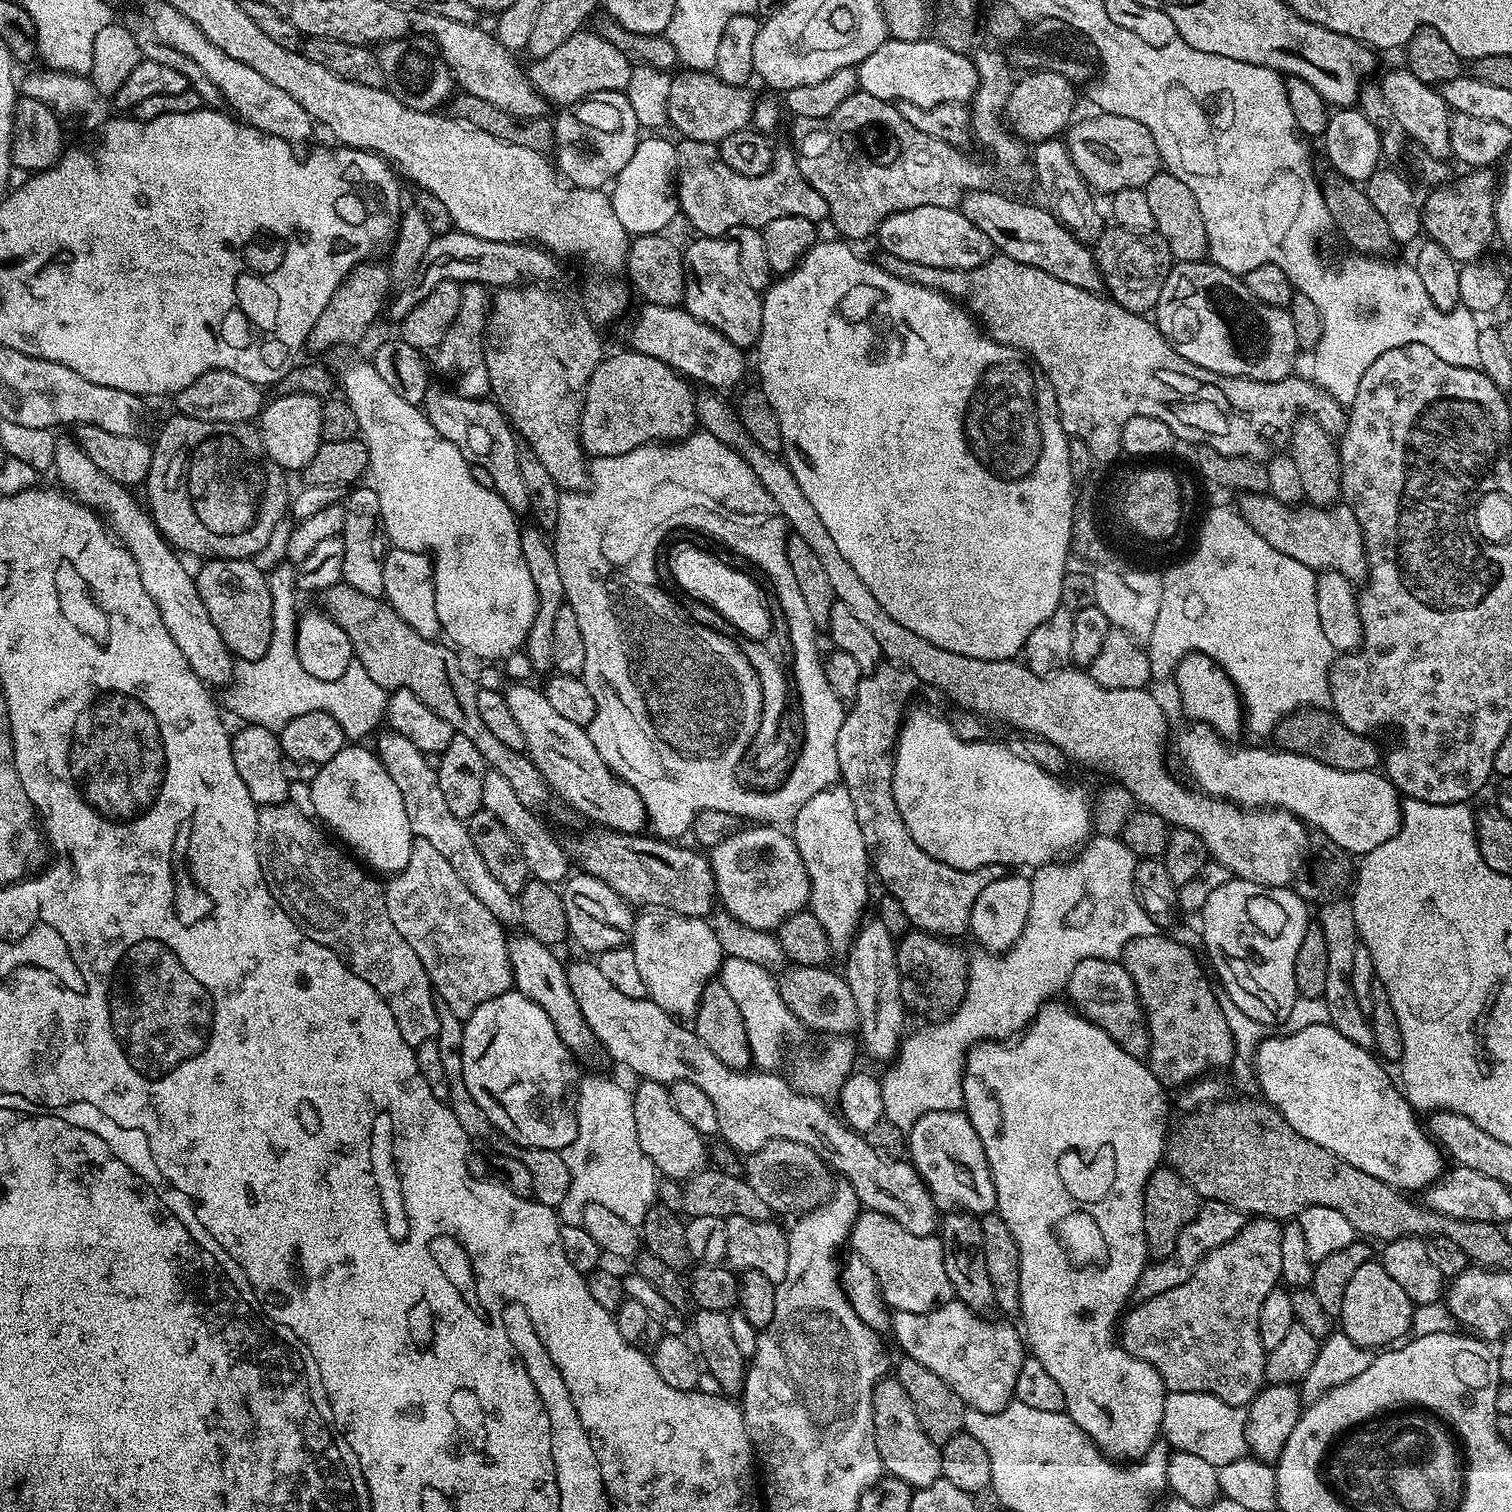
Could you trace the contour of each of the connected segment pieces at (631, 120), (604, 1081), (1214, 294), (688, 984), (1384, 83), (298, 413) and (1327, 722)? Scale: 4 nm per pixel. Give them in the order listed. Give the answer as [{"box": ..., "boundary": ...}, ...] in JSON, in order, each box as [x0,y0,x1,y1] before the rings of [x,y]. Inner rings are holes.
[{"box":[553,91,642,189],"boundary":[[[600,91],[598,95],[582,100],[574,107],[563,107],[559,112],[553,121],[554,164],[559,175],[578,188],[601,189],[611,183],[630,161],[642,138],[642,127],[625,91]]]},{"box":[558,1076,658,1224],"boundary":[[[588,1076],[579,1081],[575,1101],[578,1134],[562,1152],[572,1181],[568,1196],[558,1208],[561,1221],[579,1221],[585,1206],[601,1204],[614,1210],[622,1222],[643,1224],[646,1214],[658,1200],[658,1173],[638,1146],[632,1092],[615,1084],[608,1076]]]},{"box":[1154,262,1298,382],"boundary":[[[1176,262],[1173,263],[1170,274],[1166,278],[1166,286],[1162,286],[1162,294],[1158,294],[1158,302],[1154,309],[1154,323],[1159,328],[1165,338],[1170,341],[1172,348],[1178,350],[1178,354],[1182,354],[1182,358],[1186,358],[1190,362],[1194,362],[1194,366],[1202,366],[1211,372],[1217,372],[1223,376],[1246,376],[1249,380],[1261,380],[1262,382],[1278,382],[1284,380],[1287,376],[1293,375],[1296,364],[1296,352],[1298,353],[1298,345],[1294,338],[1294,322],[1292,315],[1288,313],[1287,308],[1275,308],[1266,302],[1262,302],[1258,298],[1254,298],[1254,294],[1250,294],[1250,290],[1246,290],[1243,279],[1241,277],[1230,274],[1226,270],[1222,270],[1211,262]]]},{"box":[630,908,726,1017],"boundary":[[[644,908],[641,913],[636,916],[632,927],[630,947],[634,950],[634,963],[642,973],[642,980],[646,982],[647,999],[653,1000],[659,1008],[666,1010],[671,1016],[695,1017],[702,990],[717,979],[720,966],[726,959],[711,923],[703,916],[683,916],[665,908]]]},{"box":[1378,66,1453,162],"boundary":[[[1407,66],[1390,69],[1384,77],[1379,77],[1378,83],[1382,94],[1386,94],[1386,103],[1389,104],[1390,110],[1394,110],[1394,118],[1398,118],[1409,141],[1417,140],[1428,151],[1429,157],[1441,162],[1447,161],[1452,156],[1450,122],[1453,111],[1439,90],[1422,82],[1422,78],[1414,78]]]},{"box":[258,392,323,473],"boundary":[[[291,392],[269,399],[258,417],[258,431],[266,446],[266,454],[289,473],[307,469],[309,462],[318,454],[323,441],[323,408],[321,397],[305,392]]]},{"box":[1274,710,1382,772],"boundary":[[[1301,710],[1283,717],[1274,733],[1274,740],[1281,749],[1301,752],[1338,770],[1370,772],[1379,769],[1382,764],[1382,748],[1375,744],[1375,739],[1354,734],[1328,710]]]}]

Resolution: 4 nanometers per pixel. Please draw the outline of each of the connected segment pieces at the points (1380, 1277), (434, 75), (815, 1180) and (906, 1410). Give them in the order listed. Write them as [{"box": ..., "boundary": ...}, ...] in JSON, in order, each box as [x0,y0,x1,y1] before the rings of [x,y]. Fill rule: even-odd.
[{"box":[1338,1258,1413,1350],"boundary":[[[1373,1258],[1358,1266],[1358,1271],[1350,1278],[1342,1294],[1338,1328],[1346,1334],[1346,1338],[1350,1338],[1350,1342],[1361,1344],[1369,1350],[1384,1350],[1403,1341],[1411,1333],[1413,1307],[1406,1290],[1402,1290],[1402,1286],[1386,1274],[1379,1259]]]},{"box":[378,34,454,112],"boundary":[[[413,34],[400,40],[386,40],[379,45],[378,55],[387,91],[396,96],[398,102],[419,112],[439,109],[439,104],[440,107],[447,105],[454,92],[452,72],[440,59],[438,49],[431,39]]]},{"box":[742,1140,834,1218],"boundary":[[[768,1140],[764,1145],[772,1146],[770,1158],[749,1155],[742,1175],[750,1186],[754,1186],[754,1194],[758,1194],[774,1214],[780,1215],[781,1212],[784,1216],[799,1218],[827,1202],[834,1187],[834,1176],[817,1152],[810,1150],[810,1146],[802,1146],[802,1142],[789,1140]]]},{"box":[874,1378,942,1488],"boundary":[[[885,1378],[874,1386],[874,1442],[889,1476],[906,1482],[911,1488],[925,1488],[942,1477],[940,1445],[926,1436],[918,1422],[914,1402],[895,1378]]]}]

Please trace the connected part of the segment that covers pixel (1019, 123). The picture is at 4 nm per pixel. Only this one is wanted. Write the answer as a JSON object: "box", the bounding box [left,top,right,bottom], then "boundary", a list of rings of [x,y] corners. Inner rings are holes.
{"box":[1004,70,1077,142],"boundary":[[[1032,70],[1024,74],[1021,80],[1019,77],[1013,83],[1010,98],[1004,107],[1004,119],[1009,129],[1024,142],[1039,142],[1059,137],[1077,115],[1076,88],[1077,85],[1062,74],[1047,70]]]}

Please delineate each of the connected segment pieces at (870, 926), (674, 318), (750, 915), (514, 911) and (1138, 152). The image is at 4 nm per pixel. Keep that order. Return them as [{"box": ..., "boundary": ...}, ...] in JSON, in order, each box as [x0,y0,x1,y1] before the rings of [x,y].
[{"box":[842,918,906,1061],"boundary":[[[868,918],[861,923],[852,937],[852,943],[846,949],[848,961],[842,967],[842,975],[850,986],[850,994],[854,994],[854,1002],[858,1005],[858,1037],[859,1043],[876,1060],[891,1061],[900,1048],[900,1041],[906,1035],[904,1016],[906,1009],[902,1002],[902,986],[896,961],[897,941],[875,918]]]},{"box":[628,304,745,390],"boundary":[[[644,304],[641,312],[637,314],[636,321],[632,324],[632,329],[628,332],[628,340],[631,351],[650,354],[650,358],[658,358],[666,362],[672,368],[675,368],[682,376],[691,381],[704,384],[712,390],[724,390],[720,388],[732,388],[744,376],[744,356],[745,349],[739,348],[726,334],[714,330],[714,326],[706,326],[694,314],[690,314],[683,306],[678,308],[667,308],[666,306],[654,306],[653,304]]]},{"box":[709,824,809,932],"boundary":[[[765,824],[746,827],[733,831],[709,851],[716,893],[723,909],[736,920],[752,929],[772,932],[786,917],[807,907],[809,875],[796,841],[787,831]]]},{"box":[374,730,520,926],"boundary":[[[384,730],[384,733],[377,738],[374,743],[374,751],[379,756],[380,761],[384,763],[384,768],[394,778],[394,786],[402,790],[402,798],[406,802],[406,818],[410,818],[410,830],[413,837],[418,840],[430,842],[450,866],[454,866],[454,874],[466,882],[466,890],[494,914],[501,924],[505,926],[519,925],[520,923],[520,906],[517,897],[494,874],[490,874],[490,869],[478,854],[478,846],[474,846],[474,838],[470,838],[470,830],[465,821],[454,818],[450,805],[446,803],[445,796],[442,795],[442,786],[438,786],[438,774],[434,767],[433,761],[425,753],[418,750],[410,738],[402,738],[402,734],[391,730]]]},{"box":[1066,112,1162,194],"boundary":[[[1109,112],[1095,115],[1089,120],[1077,119],[1066,132],[1070,158],[1074,158],[1080,177],[1097,193],[1111,194],[1127,188],[1143,188],[1162,168],[1158,146],[1154,146],[1150,130],[1134,118],[1115,116]]]}]

